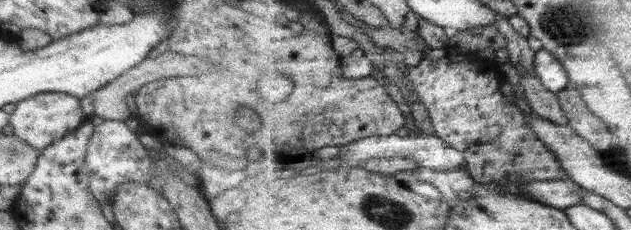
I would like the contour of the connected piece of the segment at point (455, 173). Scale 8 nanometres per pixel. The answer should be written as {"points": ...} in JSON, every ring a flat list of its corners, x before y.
{"points":[[417,168,413,172,413,177,419,181,429,181,441,190,443,199,451,206,461,203,456,193,459,191,470,191,476,186,476,180,465,170,437,171,429,168]]}

